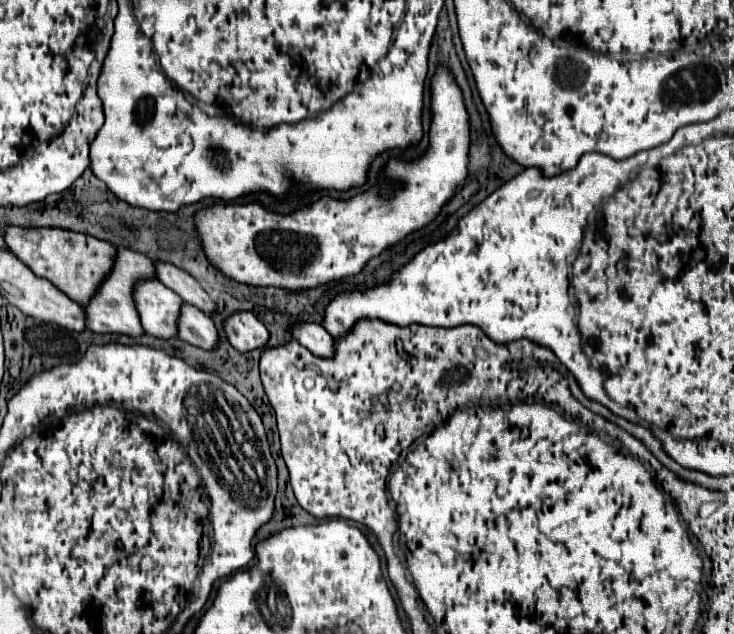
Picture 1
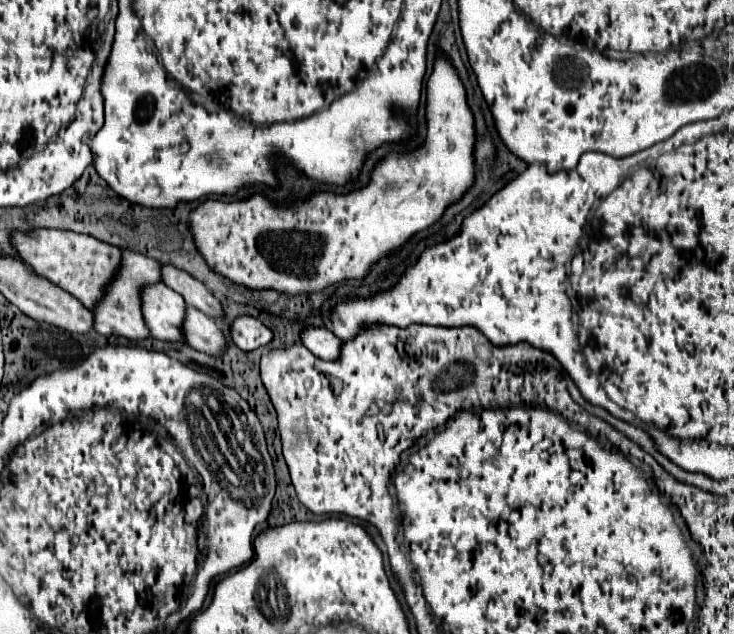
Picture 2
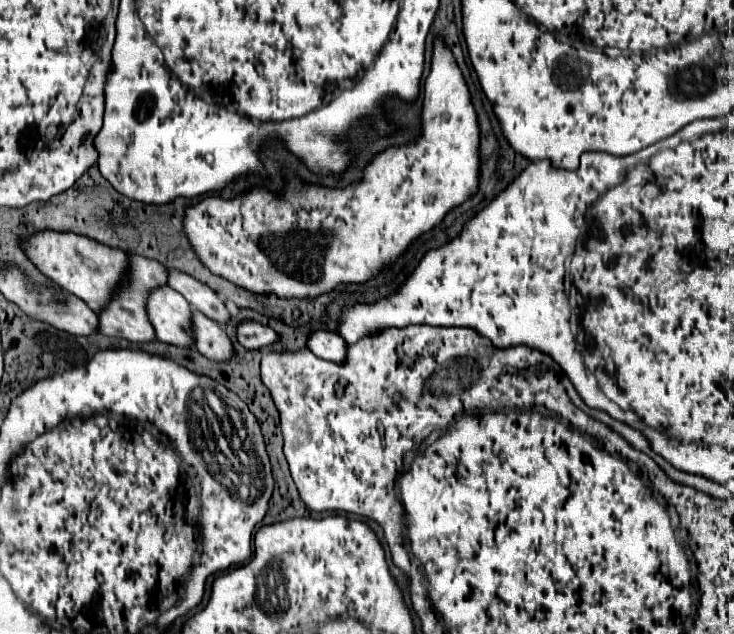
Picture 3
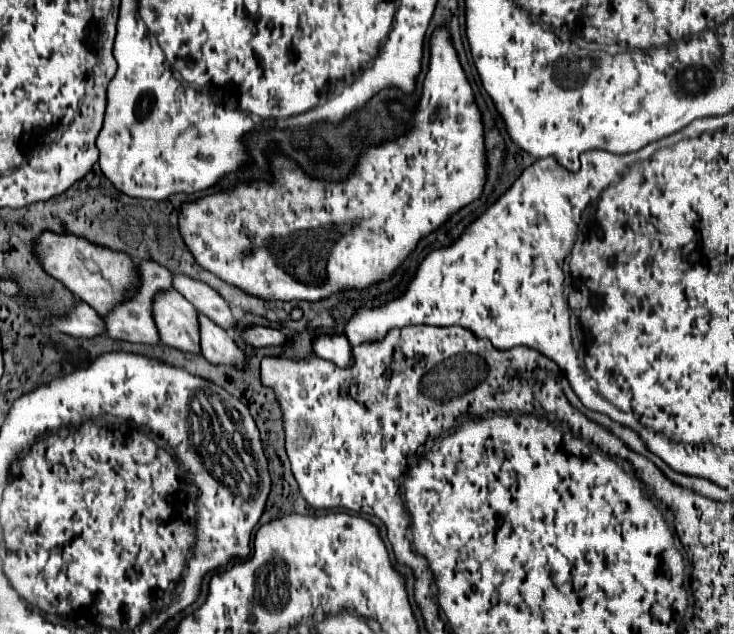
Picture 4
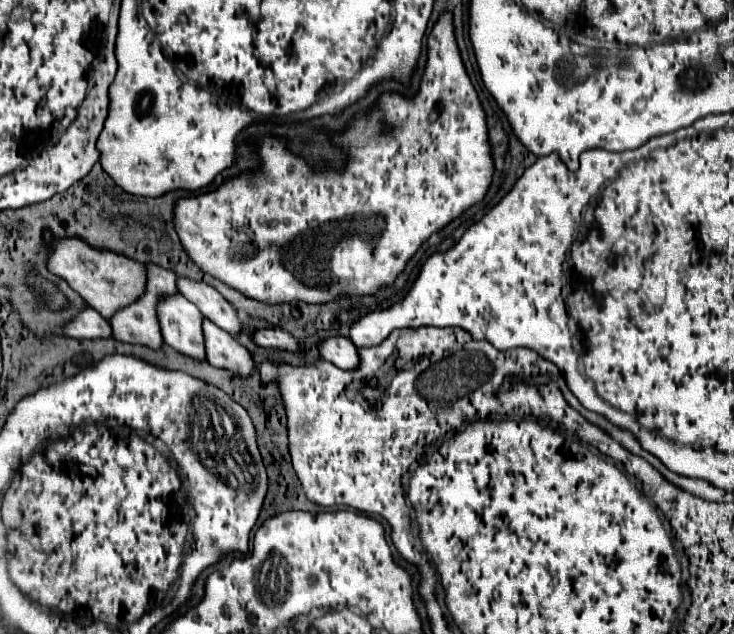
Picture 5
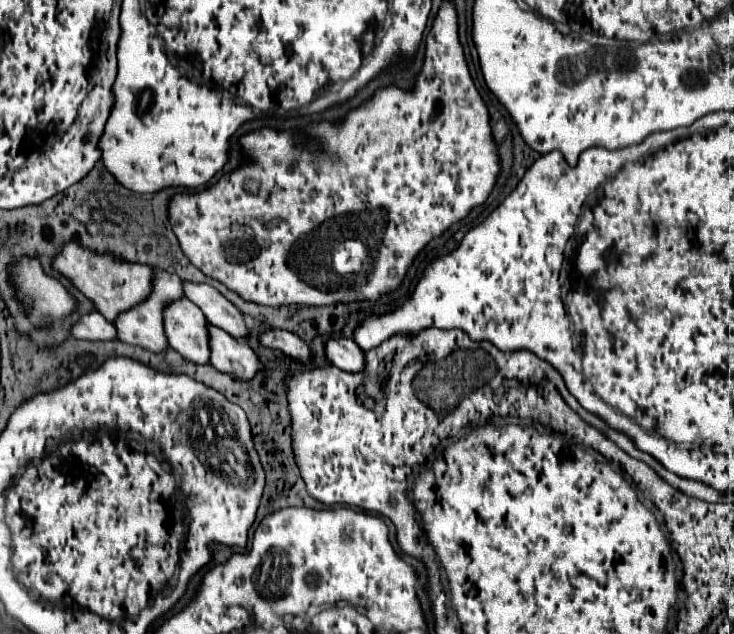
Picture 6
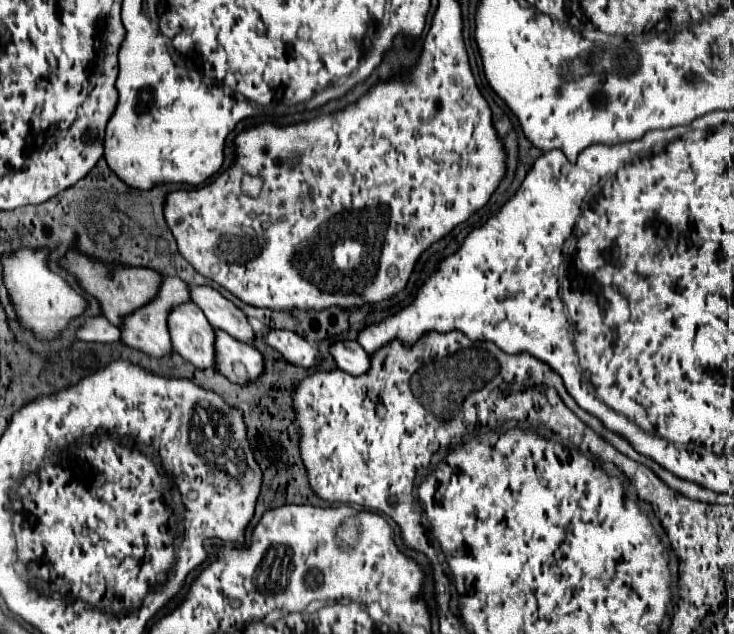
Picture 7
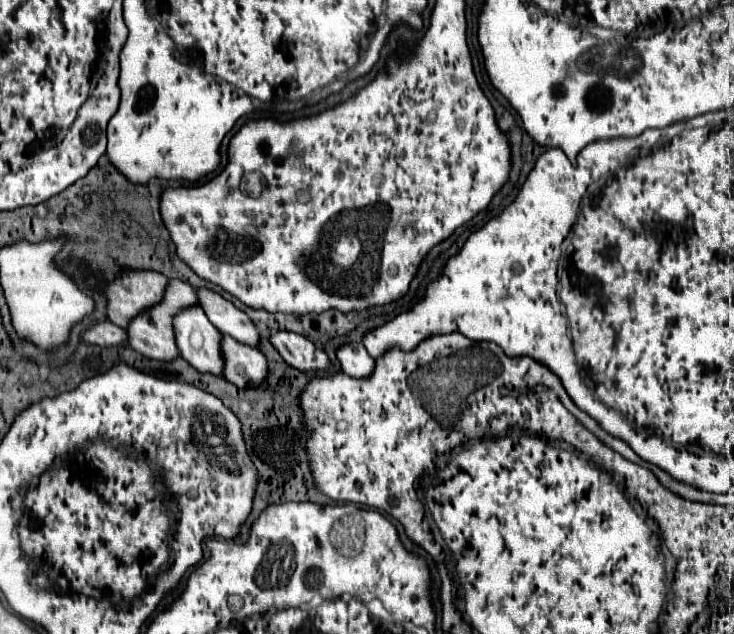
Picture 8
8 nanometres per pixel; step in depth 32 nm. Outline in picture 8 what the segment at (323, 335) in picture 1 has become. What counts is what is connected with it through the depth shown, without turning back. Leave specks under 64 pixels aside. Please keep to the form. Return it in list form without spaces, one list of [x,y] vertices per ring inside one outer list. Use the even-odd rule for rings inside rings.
[[[342,344],[336,348],[336,358],[342,366],[342,370],[354,378],[362,378],[374,370],[372,356],[366,354],[366,348],[362,344]]]

